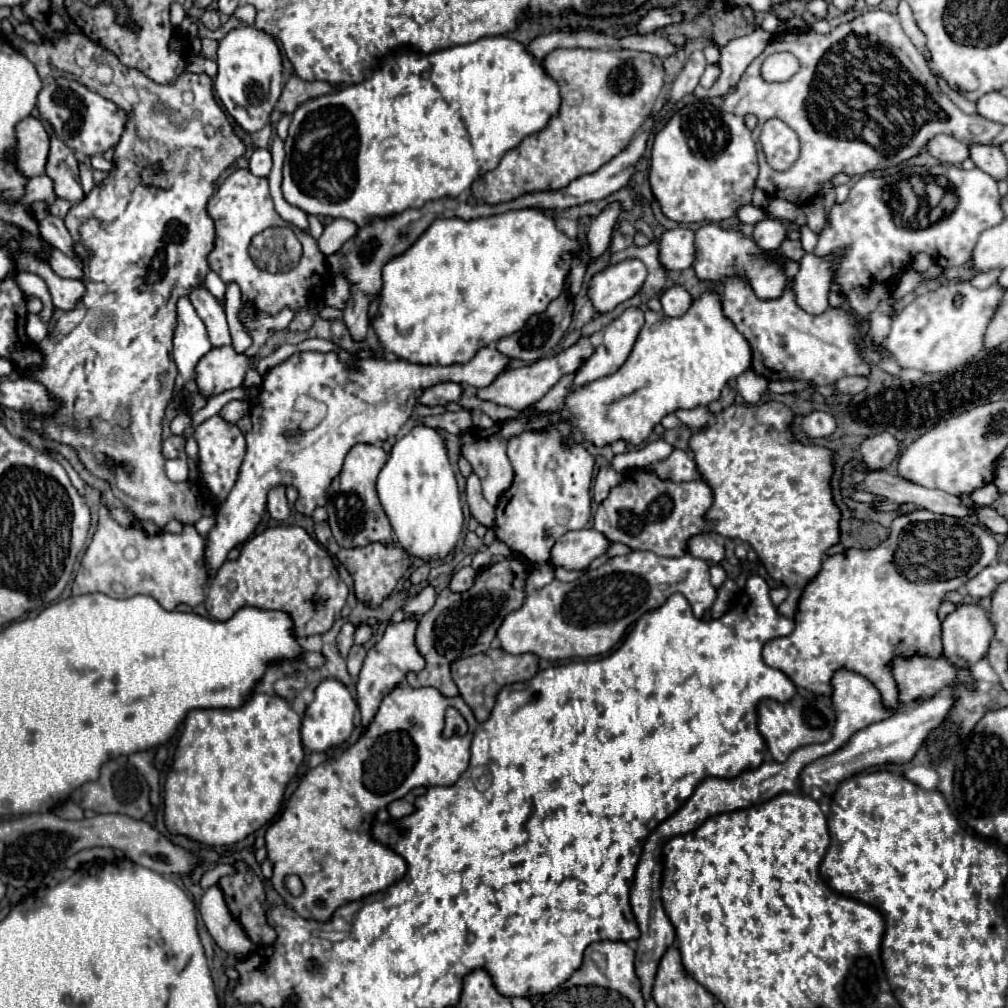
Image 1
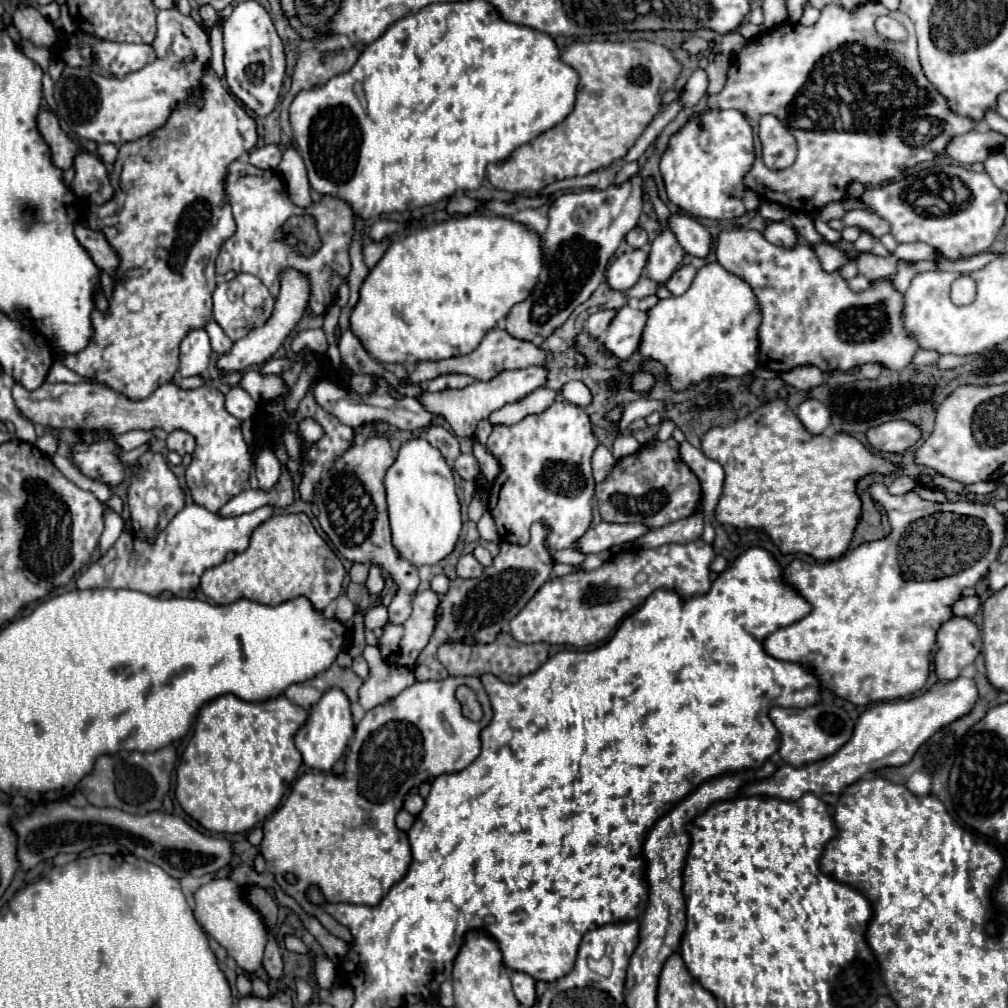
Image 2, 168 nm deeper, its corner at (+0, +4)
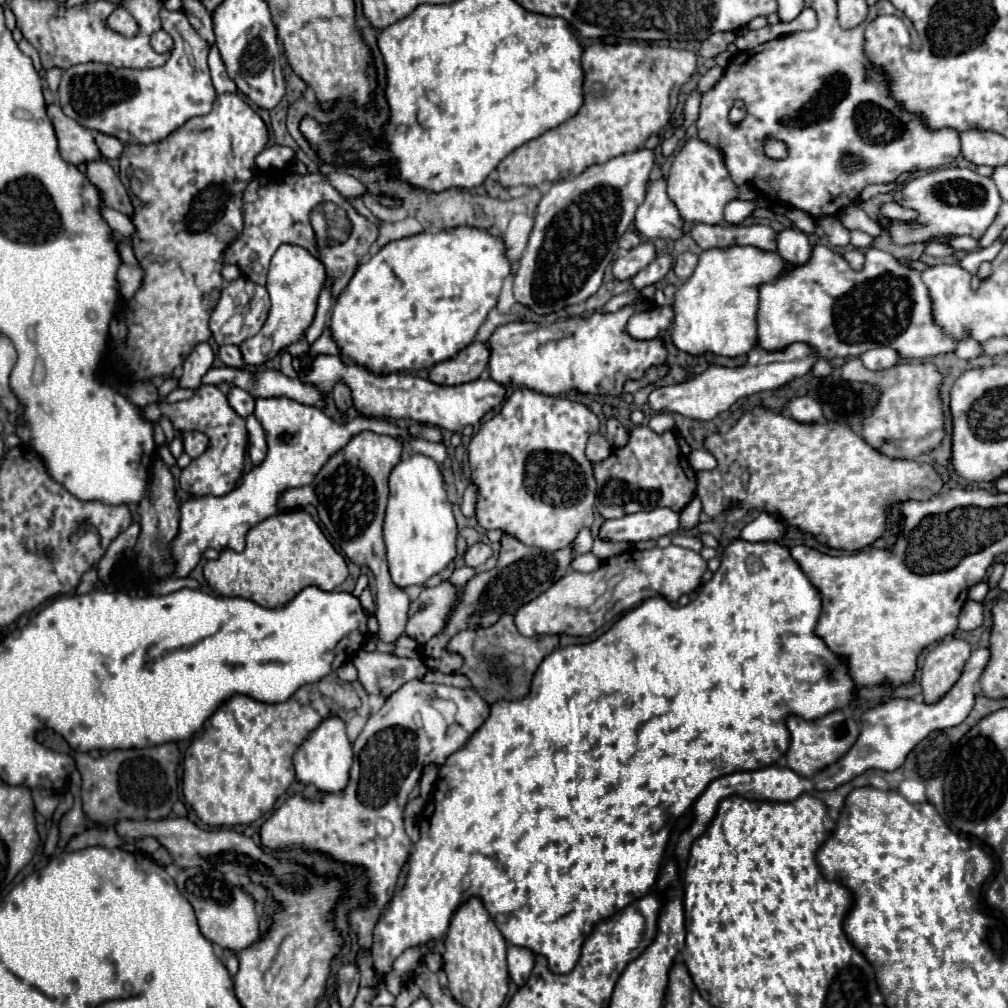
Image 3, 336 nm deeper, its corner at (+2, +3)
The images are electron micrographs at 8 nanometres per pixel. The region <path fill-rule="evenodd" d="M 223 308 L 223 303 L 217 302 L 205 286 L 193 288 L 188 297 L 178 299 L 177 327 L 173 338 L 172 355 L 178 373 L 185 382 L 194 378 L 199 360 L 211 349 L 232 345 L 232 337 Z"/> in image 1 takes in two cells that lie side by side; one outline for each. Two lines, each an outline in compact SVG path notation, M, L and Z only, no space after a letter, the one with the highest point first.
M205 286L193 288L188 298L193 304L197 316L205 325L209 341L213 347L232 345L232 337L229 332L229 325L227 325L223 303L217 302L217 299L213 298Z
M188 297L178 299L177 313L172 355L179 375L188 382L194 378L199 360L214 347Z

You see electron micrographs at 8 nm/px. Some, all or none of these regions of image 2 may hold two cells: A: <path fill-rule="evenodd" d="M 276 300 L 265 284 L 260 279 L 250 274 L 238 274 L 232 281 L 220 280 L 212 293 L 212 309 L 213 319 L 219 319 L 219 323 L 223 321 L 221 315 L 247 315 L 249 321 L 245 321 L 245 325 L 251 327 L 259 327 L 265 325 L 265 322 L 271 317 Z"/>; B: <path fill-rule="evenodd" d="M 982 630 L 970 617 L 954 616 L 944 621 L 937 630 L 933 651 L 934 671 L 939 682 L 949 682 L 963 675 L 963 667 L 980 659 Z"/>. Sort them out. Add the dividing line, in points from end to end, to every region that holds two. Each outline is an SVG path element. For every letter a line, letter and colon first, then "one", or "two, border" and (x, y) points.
A: one
B: one

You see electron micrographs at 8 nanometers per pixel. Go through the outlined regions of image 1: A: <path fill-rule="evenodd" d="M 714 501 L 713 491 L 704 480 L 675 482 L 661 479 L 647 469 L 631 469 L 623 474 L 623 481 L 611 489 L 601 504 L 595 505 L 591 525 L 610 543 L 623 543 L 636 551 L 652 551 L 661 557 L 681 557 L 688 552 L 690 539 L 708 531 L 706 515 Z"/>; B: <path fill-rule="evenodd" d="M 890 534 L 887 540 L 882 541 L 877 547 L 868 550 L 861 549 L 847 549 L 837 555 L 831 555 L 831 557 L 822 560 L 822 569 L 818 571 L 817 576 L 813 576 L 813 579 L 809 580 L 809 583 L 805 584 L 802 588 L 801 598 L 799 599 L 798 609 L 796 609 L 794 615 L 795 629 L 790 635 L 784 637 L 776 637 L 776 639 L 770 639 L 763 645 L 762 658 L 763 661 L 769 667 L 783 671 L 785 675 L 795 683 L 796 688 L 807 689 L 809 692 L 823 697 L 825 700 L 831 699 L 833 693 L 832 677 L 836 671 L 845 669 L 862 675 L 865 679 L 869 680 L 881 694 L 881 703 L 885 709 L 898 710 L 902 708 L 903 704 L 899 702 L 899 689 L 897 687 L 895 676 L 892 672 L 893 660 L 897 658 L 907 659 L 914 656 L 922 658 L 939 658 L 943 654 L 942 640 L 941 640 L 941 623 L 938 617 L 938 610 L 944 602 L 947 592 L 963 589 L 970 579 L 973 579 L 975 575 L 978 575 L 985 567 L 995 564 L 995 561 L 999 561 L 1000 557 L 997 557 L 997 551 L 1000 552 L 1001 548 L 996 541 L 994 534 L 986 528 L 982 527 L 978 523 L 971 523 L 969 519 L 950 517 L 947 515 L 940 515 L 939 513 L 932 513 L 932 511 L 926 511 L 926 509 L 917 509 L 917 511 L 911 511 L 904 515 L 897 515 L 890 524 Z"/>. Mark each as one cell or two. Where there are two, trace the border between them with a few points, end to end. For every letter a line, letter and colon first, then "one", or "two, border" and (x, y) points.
A: one
B: one

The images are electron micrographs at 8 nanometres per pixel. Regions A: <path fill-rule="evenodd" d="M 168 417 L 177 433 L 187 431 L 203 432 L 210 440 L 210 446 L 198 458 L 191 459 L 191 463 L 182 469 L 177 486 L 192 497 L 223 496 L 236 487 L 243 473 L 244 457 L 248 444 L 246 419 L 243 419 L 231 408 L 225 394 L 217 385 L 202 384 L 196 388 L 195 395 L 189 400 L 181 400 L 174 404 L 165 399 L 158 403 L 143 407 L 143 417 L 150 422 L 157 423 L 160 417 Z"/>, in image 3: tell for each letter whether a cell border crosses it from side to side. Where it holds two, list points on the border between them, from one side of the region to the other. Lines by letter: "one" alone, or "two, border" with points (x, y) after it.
A: one

